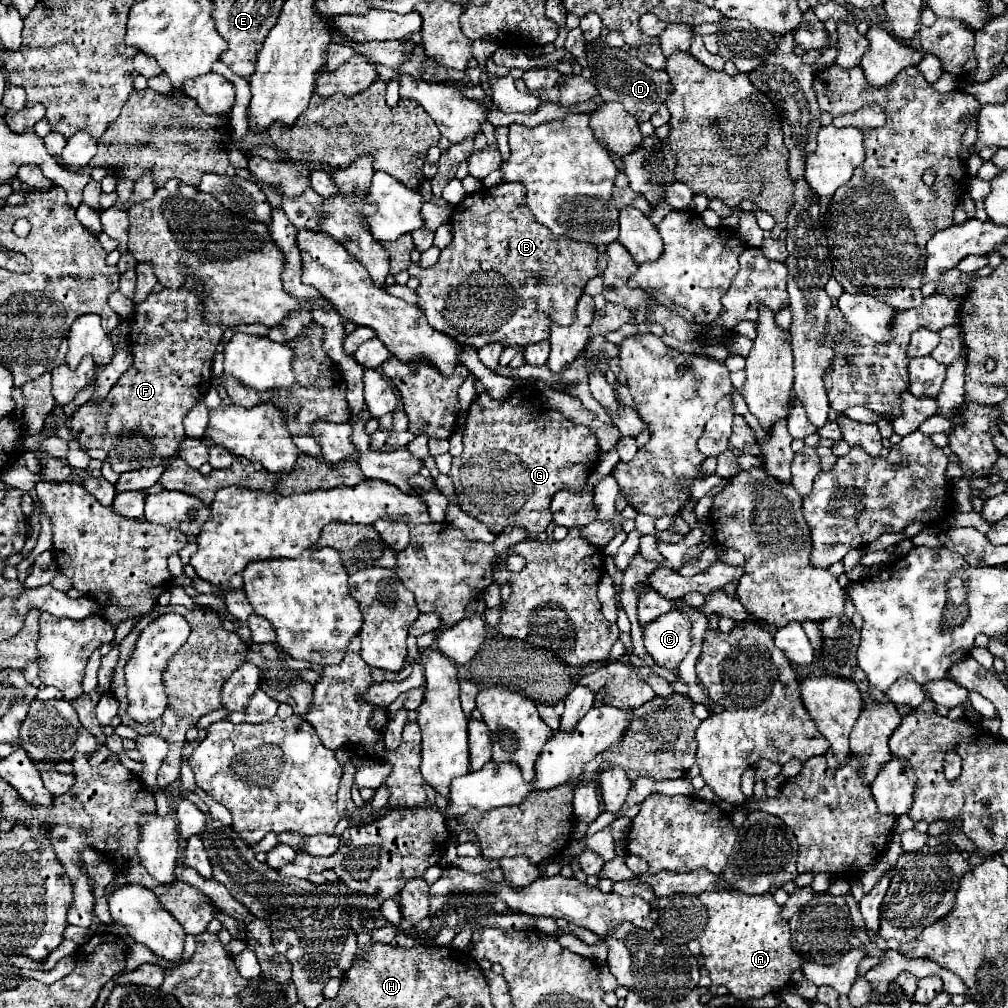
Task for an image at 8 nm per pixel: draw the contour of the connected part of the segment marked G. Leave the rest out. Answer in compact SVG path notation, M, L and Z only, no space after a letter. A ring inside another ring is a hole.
M524 386L504 400L492 400L486 392L480 394L470 410L464 432L464 452L452 460L450 478L454 482L456 498L460 508L490 526L492 534L502 534L508 528L526 530L526 538L534 540L552 522L550 500L562 488L580 490L588 474L598 466L598 440L590 428L572 424L560 412L546 410L540 406L540 390Z

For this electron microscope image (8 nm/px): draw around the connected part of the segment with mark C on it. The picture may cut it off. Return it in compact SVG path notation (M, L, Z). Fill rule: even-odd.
M676 610L644 626L646 650L652 654L652 658L660 668L666 668L676 674L672 686L674 692L680 694L688 694L688 684L680 678L680 664L692 648L690 628L692 622L682 614L676 614Z

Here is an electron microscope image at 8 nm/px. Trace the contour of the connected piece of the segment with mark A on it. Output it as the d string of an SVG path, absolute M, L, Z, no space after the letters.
M716 890L716 892L704 892L698 898L708 910L708 924L698 940L702 946L704 968L708 970L710 978L716 986L726 986L728 992L738 1000L762 998L770 992L782 990L782 986L788 986L790 972L800 968L802 958L790 946L790 928L780 918L780 906L774 902L770 892L752 896L752 894L744 894L744 892Z

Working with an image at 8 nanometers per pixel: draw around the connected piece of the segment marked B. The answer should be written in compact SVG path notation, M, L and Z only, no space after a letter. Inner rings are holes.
M502 182L494 188L482 188L464 198L450 216L452 242L440 252L434 266L408 266L408 274L420 280L416 290L418 306L424 310L428 324L442 334L448 334L462 346L482 348L490 342L502 346L528 346L548 340L550 324L572 324L576 302L588 280L600 272L596 268L598 250L586 242L560 238L546 226L540 226L524 202L524 186Z

